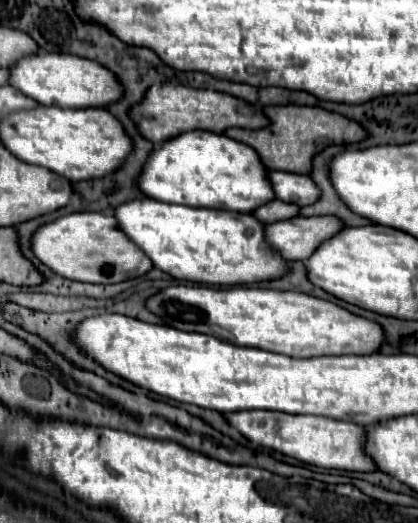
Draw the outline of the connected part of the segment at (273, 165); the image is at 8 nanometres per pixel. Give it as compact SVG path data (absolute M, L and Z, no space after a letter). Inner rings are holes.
M286 105L286 107L268 107L266 115L272 121L270 127L264 127L258 131L228 129L226 135L254 147L262 163L270 171L290 171L290 173L306 175L312 169L312 157L324 147L336 145L336 143L358 143L368 137L368 133L356 121L350 121L350 133L348 133L348 119L340 113L332 113L326 109L318 109L318 117L316 117L316 107Z

